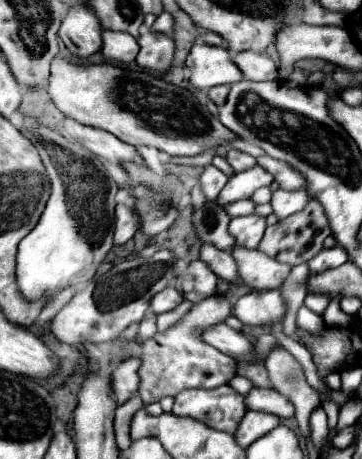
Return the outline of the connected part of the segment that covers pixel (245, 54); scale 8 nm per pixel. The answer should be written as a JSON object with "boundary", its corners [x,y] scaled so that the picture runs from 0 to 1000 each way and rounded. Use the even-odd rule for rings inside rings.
{"boundary":[[[666,111],[644,124],[649,142],[671,155],[671,168],[688,176],[765,176],[771,155],[743,120],[704,111]]]}

